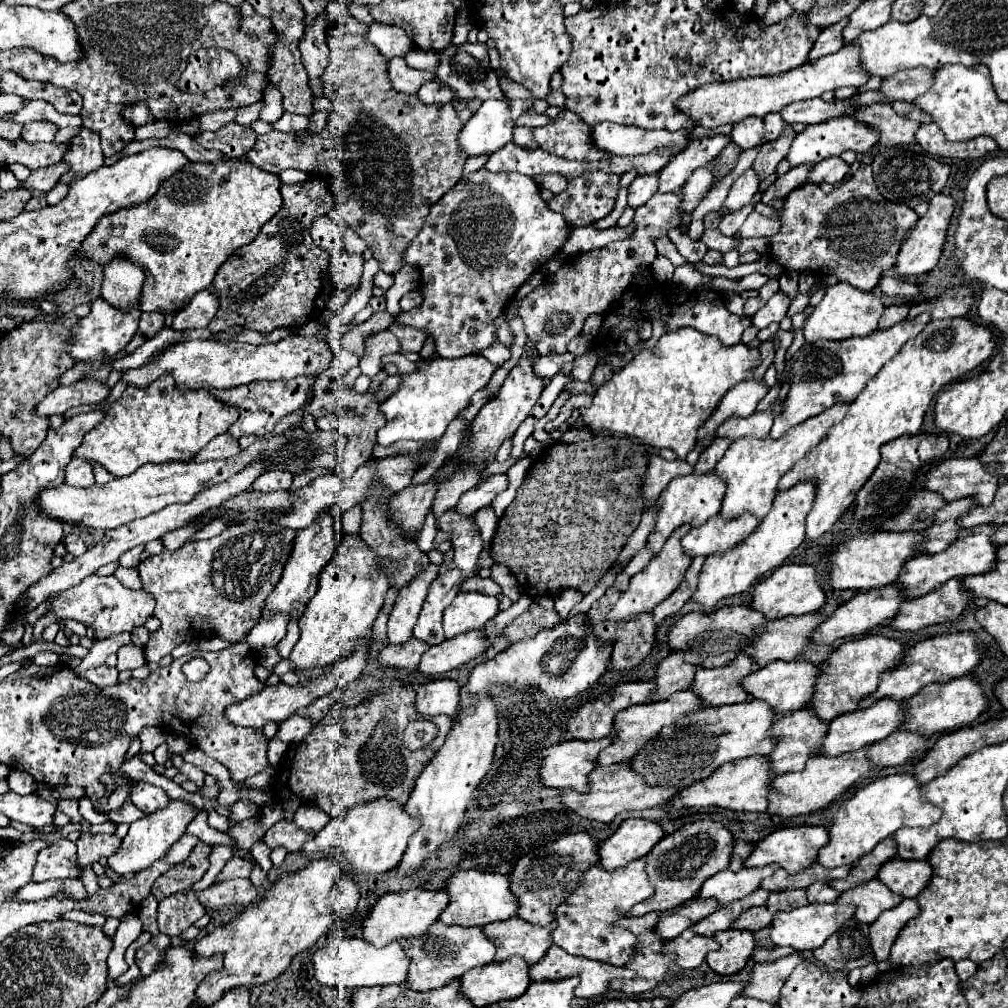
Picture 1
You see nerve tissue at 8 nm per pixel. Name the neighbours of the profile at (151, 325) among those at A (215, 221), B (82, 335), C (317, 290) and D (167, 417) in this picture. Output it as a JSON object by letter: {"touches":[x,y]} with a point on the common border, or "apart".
{"A":{"touches":[153,311]},"B":{"touches":[135,332]},"C":"apart","D":"apart"}

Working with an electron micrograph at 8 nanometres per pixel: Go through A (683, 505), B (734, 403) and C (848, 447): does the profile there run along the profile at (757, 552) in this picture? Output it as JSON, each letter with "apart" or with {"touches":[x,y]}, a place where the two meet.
{"A":"apart","B":"apart","C":{"touches":[813,499]}}

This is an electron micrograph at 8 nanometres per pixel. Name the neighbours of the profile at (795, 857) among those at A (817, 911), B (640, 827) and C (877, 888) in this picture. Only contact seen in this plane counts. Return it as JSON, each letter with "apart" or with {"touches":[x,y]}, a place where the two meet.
{"A":"apart","B":"apart","C":"apart"}

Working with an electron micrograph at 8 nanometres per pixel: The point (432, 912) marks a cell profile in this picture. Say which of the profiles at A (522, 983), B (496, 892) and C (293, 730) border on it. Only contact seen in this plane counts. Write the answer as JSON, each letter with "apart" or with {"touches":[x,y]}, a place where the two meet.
{"A":"apart","B":{"touches":[446,905]},"C":"apart"}

